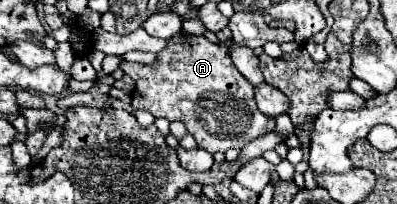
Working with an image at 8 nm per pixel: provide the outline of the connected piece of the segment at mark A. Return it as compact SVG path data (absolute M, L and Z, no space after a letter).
M179 34L157 56L157 66L121 64L121 70L137 84L131 100L133 110L147 110L155 118L167 118L169 122L181 120L199 148L209 154L227 152L229 148L241 150L253 138L275 128L275 122L257 108L253 98L255 88L233 66L229 50L223 44L213 44L203 36Z

